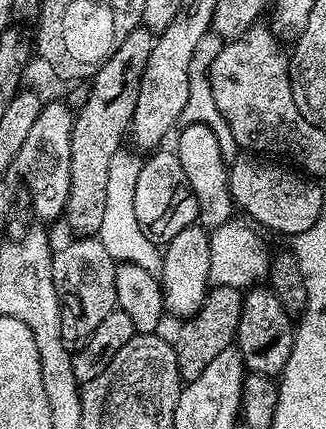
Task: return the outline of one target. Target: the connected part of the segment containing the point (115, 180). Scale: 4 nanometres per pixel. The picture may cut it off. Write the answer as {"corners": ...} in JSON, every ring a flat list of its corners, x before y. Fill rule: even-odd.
{"corners":[[122,148,116,153,114,160,110,160,110,177,106,184,106,213,102,216,102,228,98,237,102,248,106,248,106,252,110,252,110,256,118,264,129,262,138,264,138,268,156,272,161,268,161,247,146,240,142,228,138,228,138,216,134,216,134,188,138,188,138,172,142,165,141,155,136,154,127,154,127,149]]}

